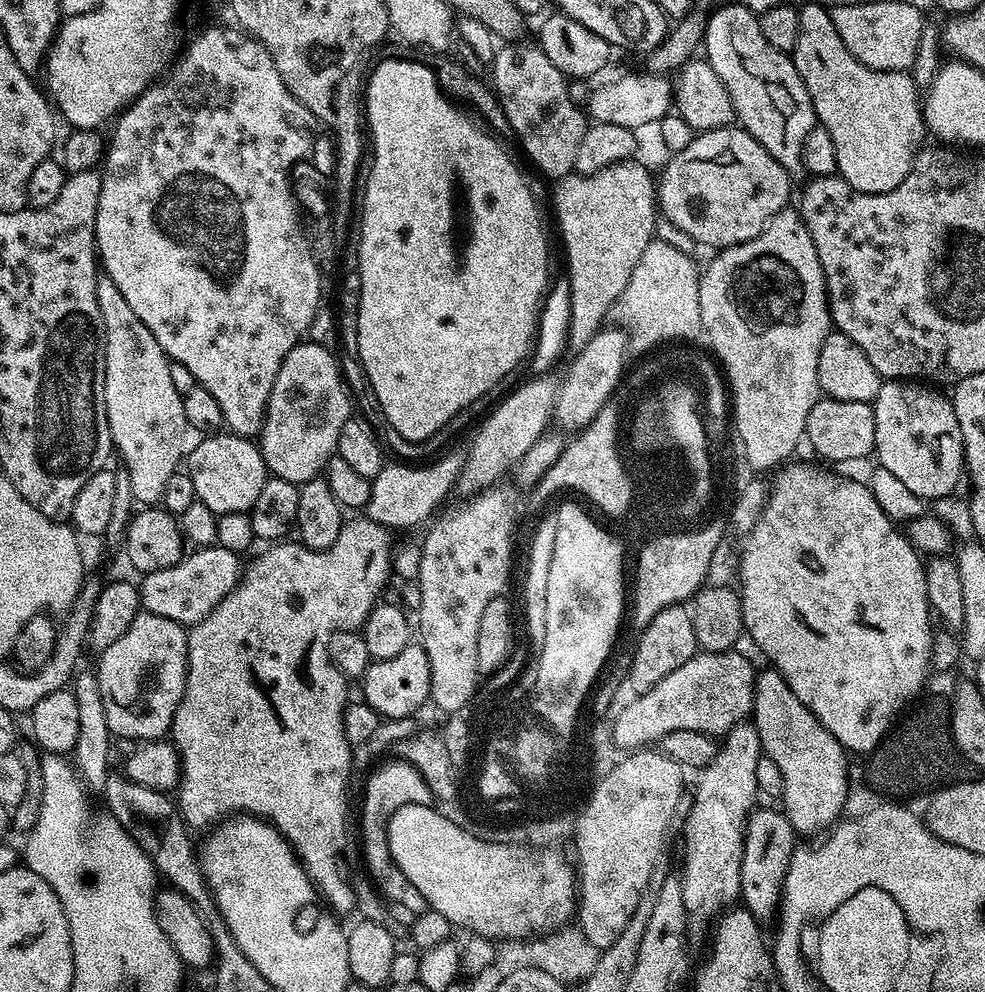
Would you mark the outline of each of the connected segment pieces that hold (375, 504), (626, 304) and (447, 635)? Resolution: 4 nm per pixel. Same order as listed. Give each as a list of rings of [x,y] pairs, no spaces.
[[[463,453],[448,454],[426,466],[387,463],[372,481],[370,502],[364,509],[367,519],[392,530],[412,528],[422,523],[457,485],[464,465]]]
[[[657,238],[642,250],[642,258],[638,258],[638,266],[634,266],[634,274],[630,274],[630,282],[626,282],[626,290],[616,299],[614,309],[615,323],[626,333],[633,353],[648,354],[664,346],[659,344],[667,340],[684,340],[701,331],[698,302],[701,273],[698,268],[696,272],[694,261],[692,256]]]
[[[504,486],[485,488],[465,504],[452,508],[428,533],[419,545],[421,570],[418,581],[422,590],[422,606],[418,609],[418,640],[430,658],[430,697],[444,714],[460,714],[476,692],[478,670],[478,622],[486,611],[486,602],[501,595],[508,584],[508,571],[512,568],[512,504]]]

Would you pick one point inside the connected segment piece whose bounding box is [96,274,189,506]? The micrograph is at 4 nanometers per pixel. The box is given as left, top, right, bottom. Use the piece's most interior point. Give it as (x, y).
(146, 416)

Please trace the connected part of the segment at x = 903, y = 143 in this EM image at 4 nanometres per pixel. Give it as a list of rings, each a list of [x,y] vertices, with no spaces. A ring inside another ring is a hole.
[[[808,4],[805,8],[801,7],[799,9],[799,18],[800,29],[797,34],[797,42],[793,46],[790,55],[794,66],[798,70],[798,74],[802,78],[802,82],[806,86],[806,90],[810,94],[810,102],[816,111],[819,127],[826,129],[830,133],[830,138],[834,138],[834,150],[838,150],[838,166],[836,167],[838,175],[850,186],[854,186],[854,190],[862,190],[863,192],[889,192],[890,190],[894,190],[894,186],[898,186],[898,182],[902,182],[902,178],[906,178],[906,174],[910,174],[910,166],[925,143],[924,134],[926,135],[926,127],[922,111],[922,96],[920,92],[919,94],[916,93],[915,82],[908,77],[910,75],[907,71],[887,72],[886,70],[870,69],[866,65],[863,65],[846,48],[846,43],[842,42],[842,38],[838,36],[827,7],[823,8],[820,4]]]

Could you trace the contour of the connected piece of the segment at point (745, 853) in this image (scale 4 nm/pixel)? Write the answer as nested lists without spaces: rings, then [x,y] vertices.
[[[757,807],[748,817],[742,846],[742,874],[740,875],[740,900],[750,910],[756,921],[766,922],[777,915],[780,893],[784,887],[790,858],[798,847],[798,833],[790,826],[787,816],[779,807]]]

